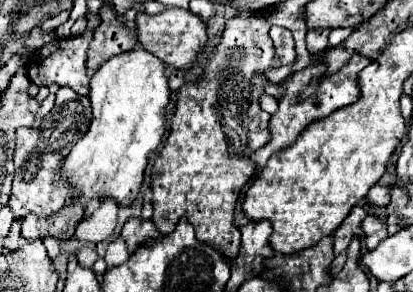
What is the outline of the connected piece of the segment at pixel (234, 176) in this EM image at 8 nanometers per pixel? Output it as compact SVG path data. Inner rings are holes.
M233 16L225 24L223 40L215 48L213 58L207 62L205 74L203 74L203 86L201 80L197 84L185 84L177 90L177 104L175 114L171 120L167 144L161 150L159 158L155 160L151 178L151 190L153 190L153 224L161 232L161 236L171 234L177 226L177 220L187 214L189 224L195 228L197 240L217 248L217 252L225 254L225 258L235 258L239 254L241 244L241 232L233 228L233 212L235 204L239 200L239 194L243 186L255 176L251 154L259 148L263 148L269 142L269 120L271 116L261 110L259 96L263 94L265 78L261 76L261 70L273 68L275 64L275 48L269 38L269 22L263 16L253 16L249 20ZM209 82L217 82L217 90L207 92Z

